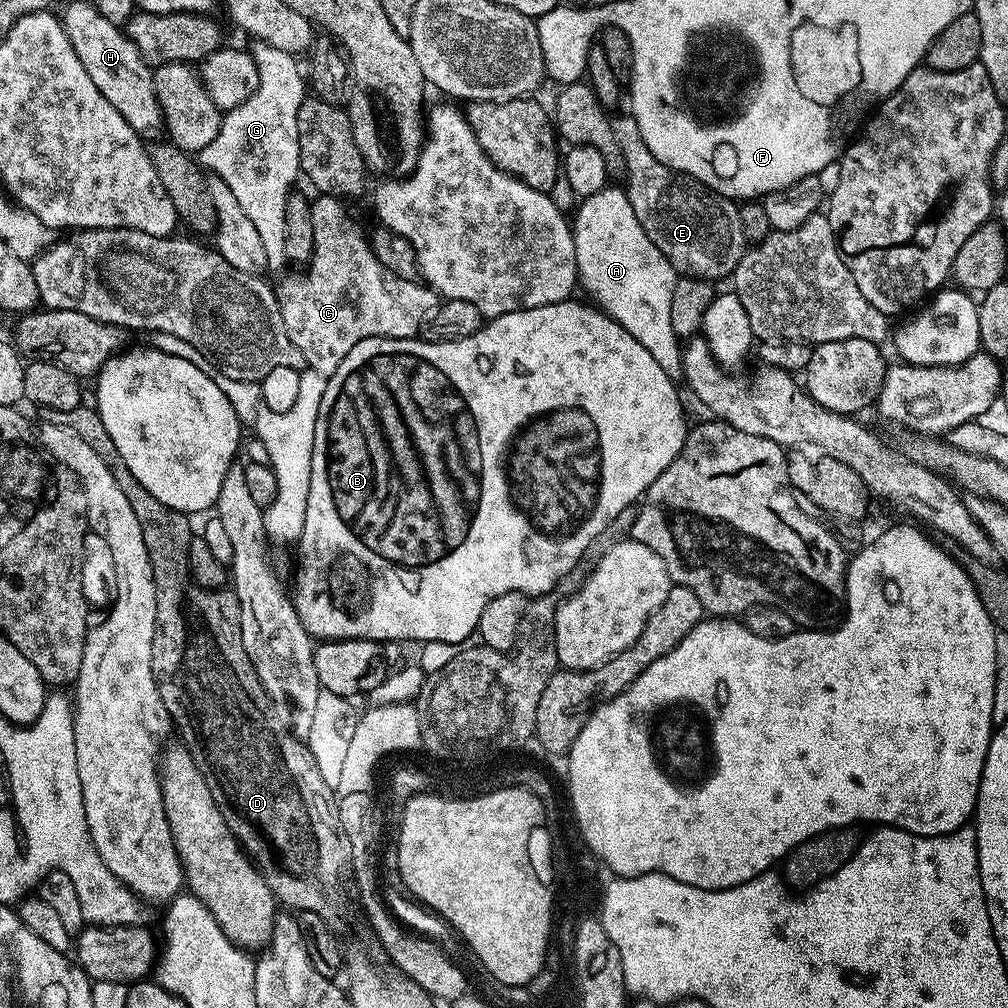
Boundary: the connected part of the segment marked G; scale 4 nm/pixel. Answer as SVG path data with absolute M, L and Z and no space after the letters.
M255 41L250 51L259 72L259 86L256 91L240 107L223 115L218 138L210 142L198 154L201 167L207 170L215 179L226 182L234 198L238 198L238 206L246 213L246 218L254 222L258 234L262 238L262 246L266 246L268 268L285 267L286 254L286 202L293 191L292 183L300 171L300 114L301 108L308 99L308 82L298 68L299 61L289 52L280 51L264 41Z

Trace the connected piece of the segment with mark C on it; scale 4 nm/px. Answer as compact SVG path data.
M317 195L312 200L312 217L314 218L314 254L307 266L303 269L304 276L288 276L281 282L280 288L278 284L278 299L280 301L280 313L282 314L282 322L286 326L286 334L290 338L290 342L294 342L294 346L298 346L298 350L304 355L305 365L314 370L318 370L324 376L329 377L338 370L338 366L342 362L342 358L346 358L346 354L350 354L350 350L354 350L354 346L358 346L358 342L362 342L366 338L394 338L395 340L411 340L427 325L432 318L432 313L438 307L438 297L431 288L423 283L417 282L415 279L407 280L398 274L394 274L390 270L386 270L386 266L382 264L380 259L374 254L369 237L360 233L360 228L354 221L348 217L348 212L344 209L345 201L335 196Z

